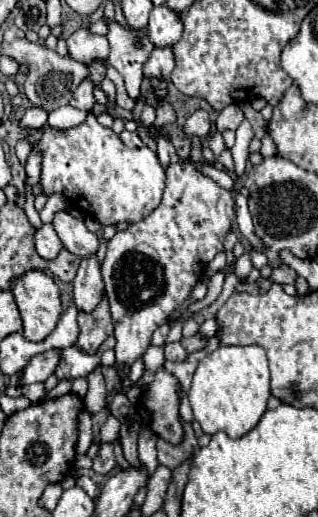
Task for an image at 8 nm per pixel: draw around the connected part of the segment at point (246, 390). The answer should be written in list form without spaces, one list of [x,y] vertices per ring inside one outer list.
[[[218,346],[212,354],[198,362],[192,388],[188,392],[194,418],[206,434],[226,432],[230,438],[248,434],[266,412],[270,398],[268,358],[260,346]]]

